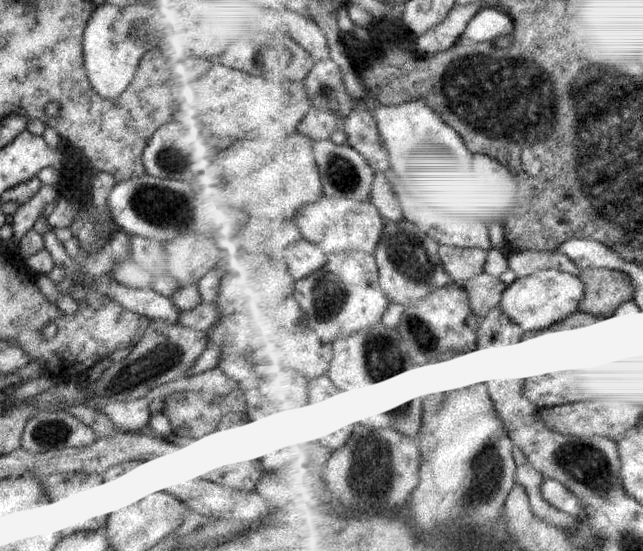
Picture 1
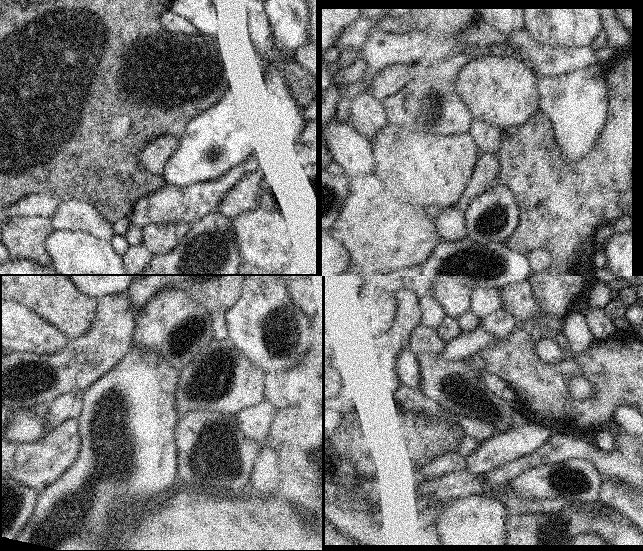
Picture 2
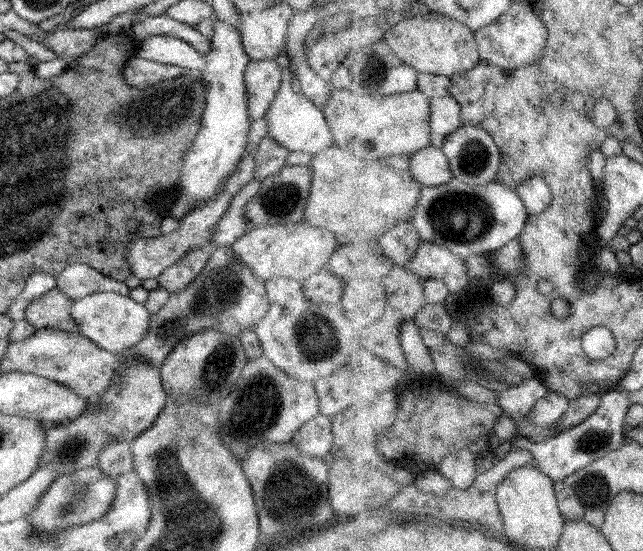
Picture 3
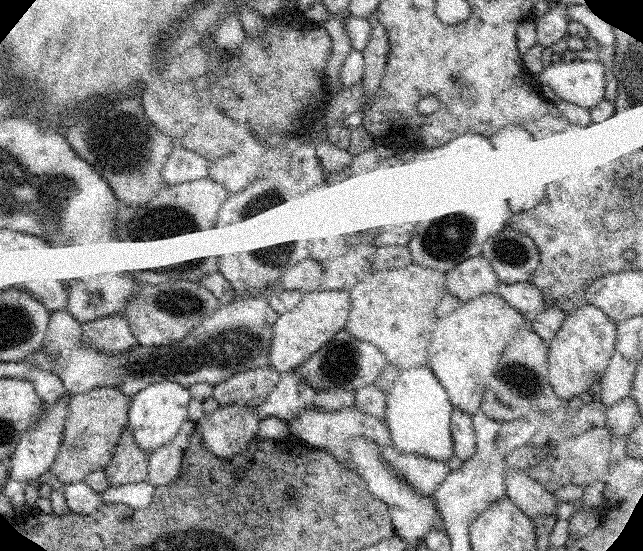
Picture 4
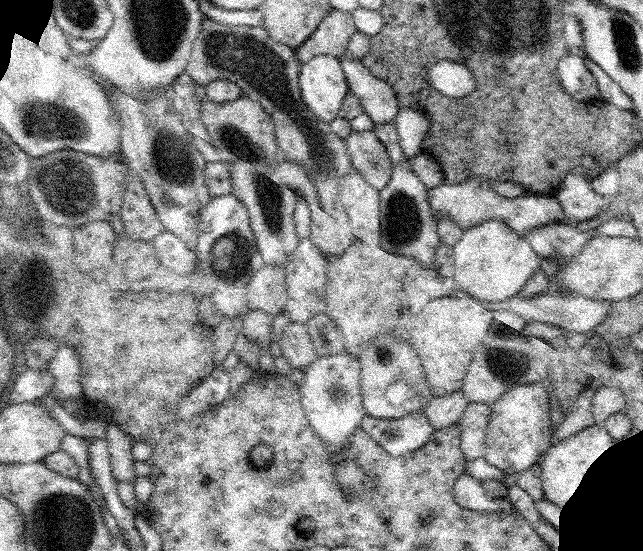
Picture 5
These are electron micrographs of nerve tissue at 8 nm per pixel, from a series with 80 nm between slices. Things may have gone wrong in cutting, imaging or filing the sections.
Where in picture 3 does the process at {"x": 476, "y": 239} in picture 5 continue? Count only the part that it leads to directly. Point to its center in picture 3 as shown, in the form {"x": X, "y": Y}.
{"x": 300, "y": 128}

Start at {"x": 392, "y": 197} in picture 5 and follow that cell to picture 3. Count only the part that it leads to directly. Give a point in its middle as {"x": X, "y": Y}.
{"x": 281, "y": 196}

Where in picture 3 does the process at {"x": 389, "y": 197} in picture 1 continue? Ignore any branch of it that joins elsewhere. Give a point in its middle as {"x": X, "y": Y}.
{"x": 232, "y": 224}

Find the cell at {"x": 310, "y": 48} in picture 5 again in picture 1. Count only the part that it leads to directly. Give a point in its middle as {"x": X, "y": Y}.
{"x": 606, "y": 291}

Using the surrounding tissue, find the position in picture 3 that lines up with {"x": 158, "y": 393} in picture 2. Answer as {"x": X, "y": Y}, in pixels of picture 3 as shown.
{"x": 206, "y": 430}

